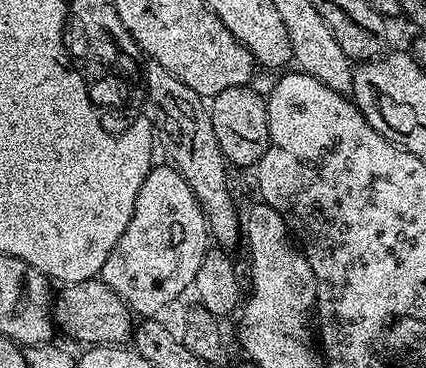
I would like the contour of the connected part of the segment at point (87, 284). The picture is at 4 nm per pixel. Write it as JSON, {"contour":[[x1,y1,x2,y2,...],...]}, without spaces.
{"contour":[[100,278,65,285,52,304,57,327,62,328,82,346,122,346,131,339,135,313]]}

